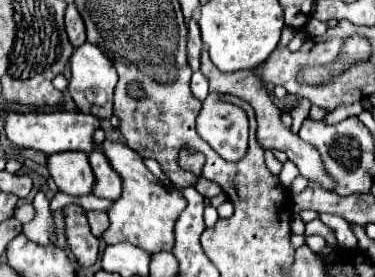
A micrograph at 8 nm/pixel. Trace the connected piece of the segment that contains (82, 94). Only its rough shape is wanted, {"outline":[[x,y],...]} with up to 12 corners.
{"outline":[[94,44],[70,56],[78,110],[108,120],[118,74]]}

